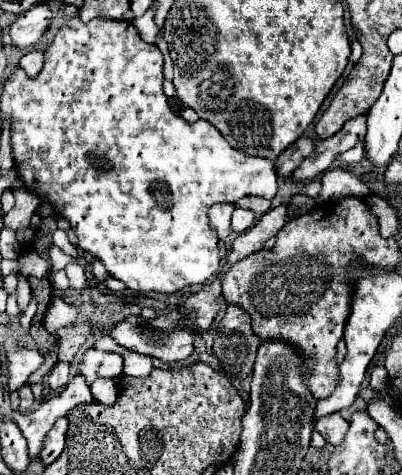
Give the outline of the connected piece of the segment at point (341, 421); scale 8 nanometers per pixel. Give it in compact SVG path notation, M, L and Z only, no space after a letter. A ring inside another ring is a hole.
M332 413L332 415L326 415L326 417L320 417L316 421L316 431L332 445L338 445L346 431L348 431L348 421L340 415L340 413Z

